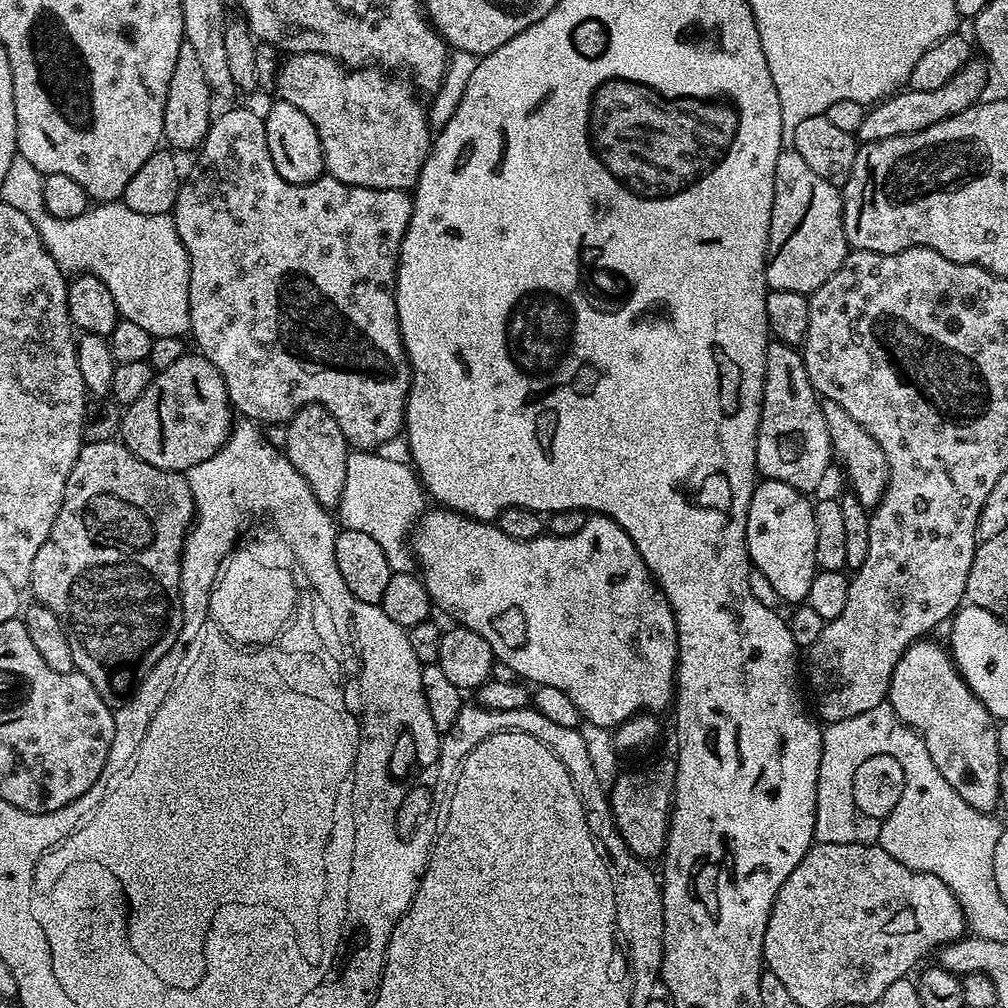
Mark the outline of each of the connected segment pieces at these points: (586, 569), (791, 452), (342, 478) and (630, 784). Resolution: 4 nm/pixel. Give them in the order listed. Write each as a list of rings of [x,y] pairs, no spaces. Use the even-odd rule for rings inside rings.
[[[432,506],[421,515],[418,521],[418,527],[410,536],[410,551],[414,557],[415,563],[418,565],[418,575],[424,581],[428,597],[432,599],[433,605],[437,609],[440,608],[448,616],[453,616],[455,623],[462,628],[474,630],[474,634],[482,634],[482,638],[486,638],[486,642],[490,645],[493,657],[497,661],[500,660],[509,668],[513,677],[519,678],[521,681],[527,682],[529,685],[541,684],[544,688],[553,688],[556,692],[561,692],[578,711],[581,712],[583,719],[594,726],[604,727],[609,730],[615,730],[620,724],[626,722],[636,713],[653,713],[660,714],[664,707],[671,705],[674,700],[674,689],[676,686],[676,655],[678,654],[678,638],[676,637],[676,619],[672,613],[670,602],[665,598],[664,592],[660,589],[660,585],[652,578],[652,572],[646,566],[646,562],[642,558],[642,554],[638,554],[638,550],[634,546],[634,542],[626,534],[626,530],[622,530],[622,526],[618,526],[609,516],[603,514],[589,515],[588,520],[582,526],[582,530],[578,530],[578,534],[570,534],[569,536],[549,536],[547,534],[534,538],[533,540],[515,540],[510,538],[510,534],[502,534],[502,530],[495,523],[485,522],[483,520],[473,520],[471,516],[464,516],[460,512],[454,512],[450,508],[443,506]]]
[[[773,339],[766,350],[764,401],[756,435],[756,471],[763,479],[786,482],[805,494],[823,482],[834,453],[820,405],[806,374],[803,351]]]
[[[308,404],[293,414],[283,432],[282,451],[294,470],[306,478],[316,504],[329,510],[337,507],[342,498],[342,486],[346,486],[346,462],[350,451],[348,439],[342,434],[338,422],[334,422],[321,404]]]
[[[675,759],[656,760],[645,768],[632,768],[629,772],[621,771],[610,787],[610,803],[612,816],[616,820],[616,828],[622,838],[628,843],[628,848],[635,856],[649,858],[659,857],[668,842],[668,817],[672,811],[672,791],[676,789],[676,762]]]

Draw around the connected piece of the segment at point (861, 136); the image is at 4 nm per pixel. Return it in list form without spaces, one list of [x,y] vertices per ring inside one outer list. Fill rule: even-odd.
[[[973,58],[968,61],[946,86],[938,90],[923,92],[922,90],[901,90],[869,107],[862,118],[862,126],[854,133],[860,144],[869,144],[875,140],[894,138],[902,134],[914,134],[918,130],[926,130],[926,126],[934,126],[934,122],[942,122],[954,114],[962,114],[962,110],[972,107],[981,99],[984,92],[984,83],[987,82],[990,72],[985,61]]]

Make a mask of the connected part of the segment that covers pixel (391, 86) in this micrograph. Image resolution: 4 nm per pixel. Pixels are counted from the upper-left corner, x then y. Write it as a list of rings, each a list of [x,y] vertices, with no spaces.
[[[297,52],[289,55],[287,59],[279,65],[279,72],[276,76],[275,83],[275,87],[278,91],[280,90],[280,93],[278,93],[279,99],[290,102],[290,106],[298,106],[298,110],[302,110],[302,114],[306,114],[306,118],[310,118],[310,122],[314,122],[314,130],[318,130],[318,138],[322,142],[324,167],[327,175],[338,178],[338,182],[346,182],[350,186],[362,186],[363,188],[415,189],[416,179],[420,177],[422,166],[426,162],[429,152],[432,151],[434,132],[428,123],[428,108],[426,104],[423,104],[423,102],[419,100],[421,97],[414,91],[413,85],[409,83],[407,79],[404,79],[405,81],[395,80],[392,76],[395,75],[389,74],[387,71],[381,70],[376,66],[346,68],[343,64],[339,64],[334,58],[323,56],[322,54],[314,54],[313,52]]]

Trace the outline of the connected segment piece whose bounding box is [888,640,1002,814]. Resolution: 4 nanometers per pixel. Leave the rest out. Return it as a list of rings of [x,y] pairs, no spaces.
[[[930,641],[915,642],[899,659],[898,666],[895,667],[894,674],[891,676],[888,703],[901,721],[914,727],[925,740],[934,766],[942,772],[946,782],[950,783],[950,786],[974,809],[978,809],[979,812],[993,813],[1000,800],[998,774],[1002,766],[1002,757],[997,744],[997,721],[962,679],[949,651]]]

